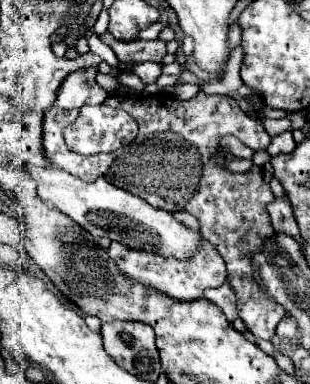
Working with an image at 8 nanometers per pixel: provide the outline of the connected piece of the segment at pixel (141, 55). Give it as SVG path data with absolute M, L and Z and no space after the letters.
M109 32L99 36L107 46L113 48L117 54L119 62L161 62L163 56L167 54L165 42L163 40L131 40L131 42L121 42L115 40Z

